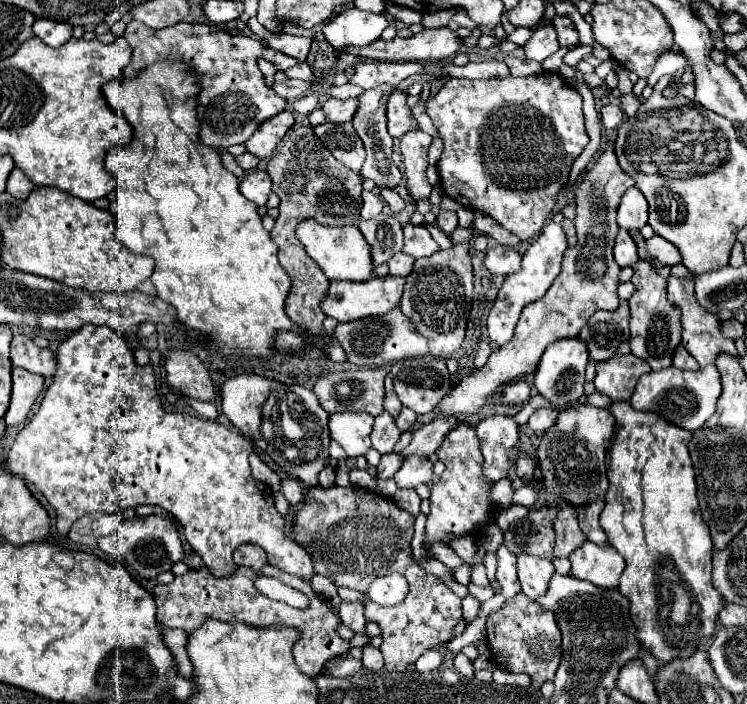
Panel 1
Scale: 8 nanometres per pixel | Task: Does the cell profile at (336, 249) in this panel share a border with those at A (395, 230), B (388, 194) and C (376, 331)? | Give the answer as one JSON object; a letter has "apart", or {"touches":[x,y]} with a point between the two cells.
{"A":{"touches":[366,242]},"B":"apart","C":"apart"}

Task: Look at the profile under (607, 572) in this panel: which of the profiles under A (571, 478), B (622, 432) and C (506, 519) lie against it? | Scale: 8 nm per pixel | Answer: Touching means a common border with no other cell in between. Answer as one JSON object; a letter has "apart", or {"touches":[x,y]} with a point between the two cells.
{"A":{"touches":[596,544]},"B":{"touches":[622,558]},"C":"apart"}

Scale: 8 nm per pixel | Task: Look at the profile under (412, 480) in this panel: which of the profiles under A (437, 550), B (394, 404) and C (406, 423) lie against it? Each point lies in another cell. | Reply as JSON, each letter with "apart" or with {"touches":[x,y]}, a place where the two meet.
{"A":"apart","B":"apart","C":"apart"}

